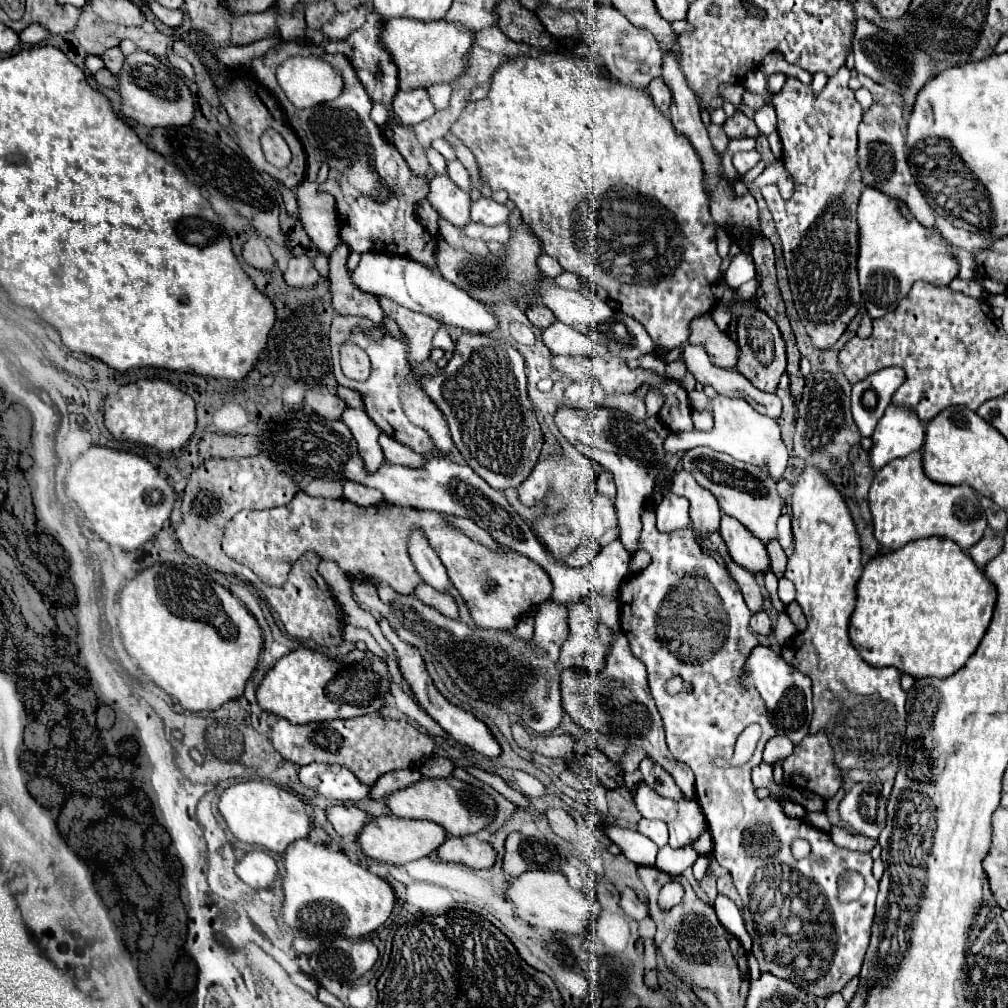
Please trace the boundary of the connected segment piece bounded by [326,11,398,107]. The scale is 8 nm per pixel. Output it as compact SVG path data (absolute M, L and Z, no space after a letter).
M372 11L372 15L368 15L368 23L356 31L356 35L352 35L352 39L344 39L344 43L328 43L326 45L326 53L342 53L350 59L352 67L356 69L358 79L362 81L362 85L366 87L368 95L372 101L382 101L384 105L392 107L392 99L398 91L398 79L396 79L396 65L392 63L392 59L388 59L388 53L380 47L380 27L382 27L382 17L378 13Z

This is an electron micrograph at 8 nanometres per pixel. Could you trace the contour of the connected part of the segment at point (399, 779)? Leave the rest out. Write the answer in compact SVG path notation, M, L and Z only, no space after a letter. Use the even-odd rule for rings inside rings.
M402 769L402 771L392 771L388 775L382 775L370 789L370 799L382 799L402 787L408 787L416 781L422 779L422 773L418 769Z

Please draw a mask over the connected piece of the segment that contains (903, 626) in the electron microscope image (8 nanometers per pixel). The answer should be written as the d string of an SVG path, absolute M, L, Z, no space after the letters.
M928 537L928 539L918 539L916 543L908 543L902 549L890 551L890 553L882 553L878 557L874 557L868 565L864 565L864 571L856 583L856 609L850 617L850 643L852 647L856 647L858 655L872 667L896 667L900 673L912 675L916 679L920 677L950 677L952 673L956 673L968 659L970 655L976 651L976 647L980 645L990 619L992 619L992 611L994 611L994 601L996 601L996 589L990 581L986 581L986 577L982 575L982 571L972 563L968 551L960 551L956 547L956 543L950 543L950 539L944 537Z

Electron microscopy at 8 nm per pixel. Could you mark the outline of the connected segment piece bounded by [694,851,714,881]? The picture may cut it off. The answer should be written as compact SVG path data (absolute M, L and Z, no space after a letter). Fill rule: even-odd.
M710 851L710 853L706 853L706 855L700 855L696 860L696 863L694 863L694 877L696 877L698 881L706 875L706 871L708 871L712 859L714 859L714 853Z

